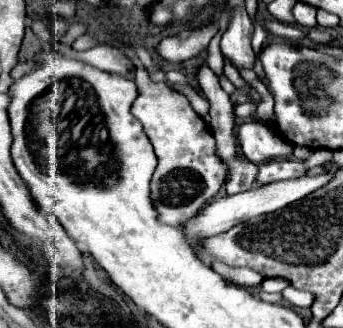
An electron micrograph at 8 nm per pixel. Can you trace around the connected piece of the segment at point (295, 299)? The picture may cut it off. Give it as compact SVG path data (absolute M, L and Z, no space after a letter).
M287 286L283 292L281 292L281 296L291 304L291 306L297 306L297 308L309 308L309 304L311 304L311 296L309 296L309 292L299 292L299 290L295 290L295 288L291 288L291 286Z

